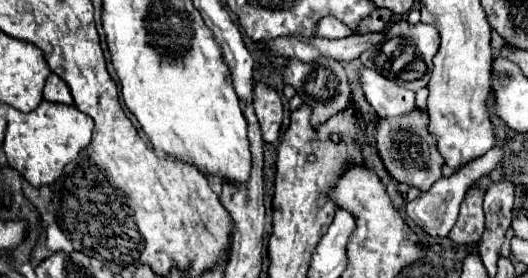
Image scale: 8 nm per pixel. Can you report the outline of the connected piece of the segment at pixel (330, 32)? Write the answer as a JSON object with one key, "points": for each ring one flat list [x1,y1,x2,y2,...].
{"points":[[324,18,320,20,320,24,316,24,316,32,314,36,322,36,322,38,346,38,348,34,352,34,346,24,342,24,336,18]]}

